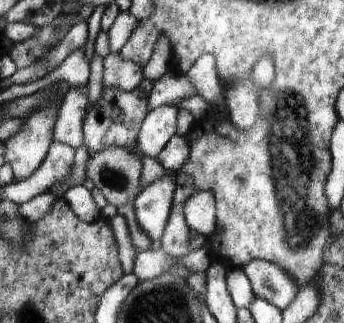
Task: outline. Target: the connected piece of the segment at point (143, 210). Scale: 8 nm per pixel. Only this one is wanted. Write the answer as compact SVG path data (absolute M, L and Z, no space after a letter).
M170 177L156 179L146 185L136 197L135 216L139 225L151 236L153 242L160 240L173 210L176 184Z

